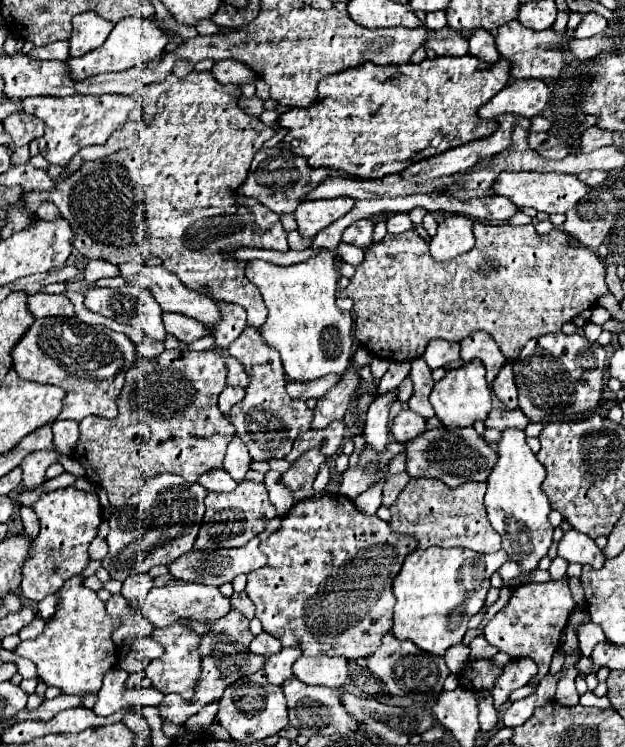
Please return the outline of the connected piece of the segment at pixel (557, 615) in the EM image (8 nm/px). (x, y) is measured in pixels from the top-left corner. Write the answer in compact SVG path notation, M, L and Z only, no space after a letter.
M565 578L545 582L545 584L531 582L513 592L507 606L491 618L491 622L485 626L483 634L491 646L499 648L501 652L505 652L513 658L519 658L519 656L533 658L539 664L539 672L531 680L535 684L543 676L547 676L551 658L559 650L559 636L561 636L573 608L575 608L575 600L571 596L569 582Z

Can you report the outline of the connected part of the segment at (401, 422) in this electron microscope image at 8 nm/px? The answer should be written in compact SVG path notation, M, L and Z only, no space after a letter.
M403 408L403 412L395 418L395 424L393 424L393 438L397 442L409 442L409 440L415 440L417 436L421 436L421 432L425 432L427 420L423 416L417 416L417 412L411 412L409 408Z

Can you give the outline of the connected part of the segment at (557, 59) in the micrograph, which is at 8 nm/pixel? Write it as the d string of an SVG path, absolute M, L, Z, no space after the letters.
M513 20L513 22L509 22L509 24L505 24L497 30L495 42L497 42L499 54L511 62L511 72L509 72L511 78L515 78L515 80L523 80L523 78L545 80L545 78L559 78L561 68L565 66L565 62L561 62L563 52L553 48L553 46L563 44L569 38L573 38L573 36L567 36L565 32L561 36L557 36L551 28L541 30L541 32L533 32L525 26L521 26L517 20Z

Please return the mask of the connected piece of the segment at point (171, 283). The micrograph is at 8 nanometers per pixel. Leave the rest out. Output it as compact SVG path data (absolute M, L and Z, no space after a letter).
M143 266L131 284L149 288L163 312L179 312L199 320L209 334L221 320L221 310L211 298L189 290L177 276L173 276L173 272L165 270L163 266Z

